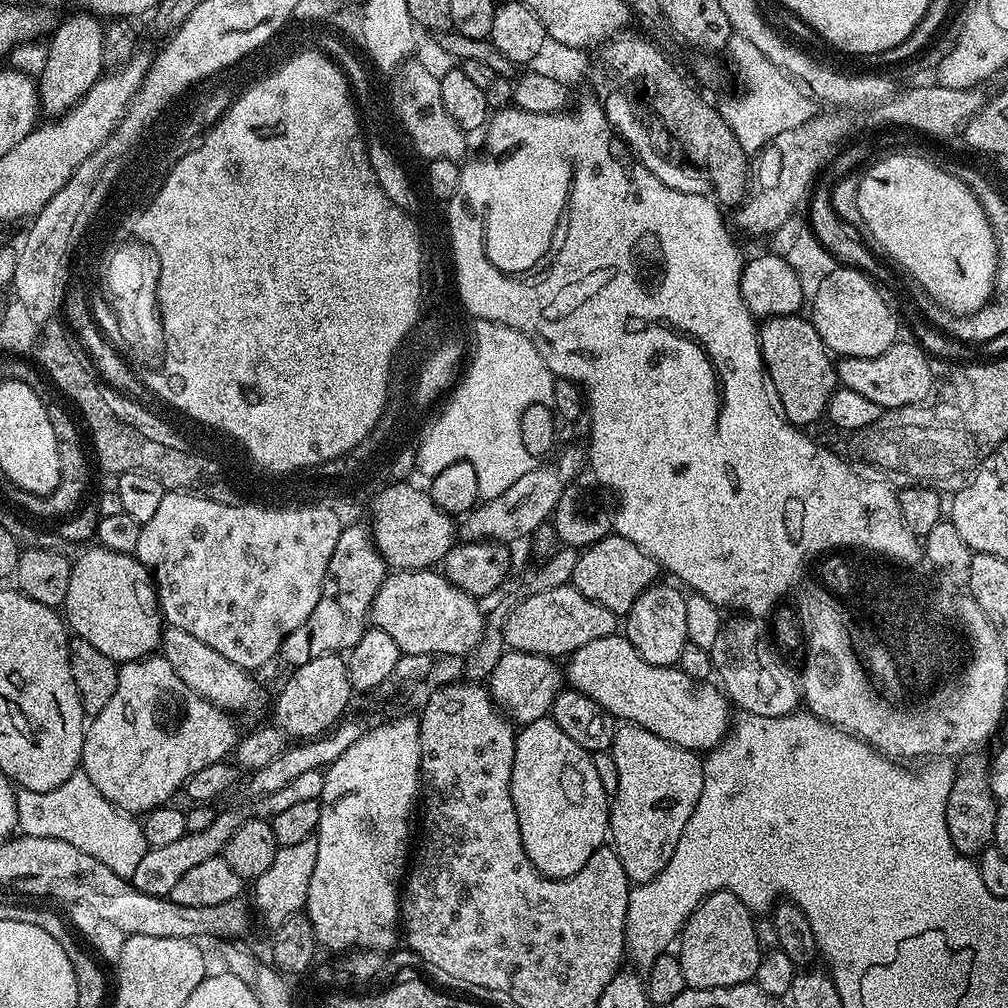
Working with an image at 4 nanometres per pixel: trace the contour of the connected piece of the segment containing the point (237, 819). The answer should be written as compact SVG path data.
M219 812L212 817L210 826L201 833L186 832L185 835L173 843L157 848L149 847L148 853L138 862L138 870L130 878L130 883L138 890L150 894L151 896L171 897L174 886L178 886L178 878L186 874L186 870L194 870L194 866L199 866L210 858L220 856L224 847L230 842L230 838L238 830L240 824L246 819L245 813L240 812Z

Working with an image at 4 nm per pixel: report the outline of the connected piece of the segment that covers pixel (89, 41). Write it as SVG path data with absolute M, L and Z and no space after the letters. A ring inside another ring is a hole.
M80 10L77 13L65 24L63 21L47 41L48 57L44 60L44 69L38 75L38 91L40 112L48 118L62 116L70 111L94 87L105 71L102 58L105 25L91 12Z

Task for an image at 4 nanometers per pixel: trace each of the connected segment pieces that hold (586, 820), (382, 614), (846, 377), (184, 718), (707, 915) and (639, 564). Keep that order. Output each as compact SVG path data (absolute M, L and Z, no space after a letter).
M551 718L535 720L523 725L517 731L514 746L514 766L510 782L514 810L518 814L518 830L522 846L535 868L551 880L565 880L597 852L605 847L610 836L610 793L602 786L598 770L594 770L592 753L588 752L574 738L569 738Z
M432 568L392 570L385 575L378 594L374 594L370 620L398 642L405 656L464 658L478 647L484 637L486 612L483 607L480 609L480 604L477 597L451 584L443 571Z
M894 343L890 350L874 358L839 357L835 361L839 387L854 390L854 394L863 394L865 398L870 398L870 402L878 402L882 410L911 408L914 404L925 403L933 395L932 368L928 365L929 357L919 343L911 343Z
M160 654L143 660L129 660L119 665L118 686L114 698L106 707L87 721L84 749L80 759L82 771L98 786L98 791L114 807L129 814L147 814L160 805L167 805L176 791L183 789L198 770L219 764L238 743L238 731L232 725L233 717L216 708L208 699L199 696L178 678L170 662Z
M711 892L684 924L684 931L678 937L678 955L687 987L717 988L749 983L762 955L754 913L732 892Z
M609 534L580 552L570 584L617 618L623 618L627 616L630 606L634 606L638 596L657 583L656 572L658 565L654 557L647 556L634 542Z

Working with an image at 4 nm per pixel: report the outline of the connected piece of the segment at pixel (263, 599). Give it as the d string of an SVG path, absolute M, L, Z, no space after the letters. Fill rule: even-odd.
M192 497L162 498L154 518L140 529L135 557L154 577L160 611L167 623L198 638L230 662L249 670L277 659L282 642L318 606L328 570L296 562L290 558L288 540L282 540L282 512L260 512L260 508L240 508L208 504Z

